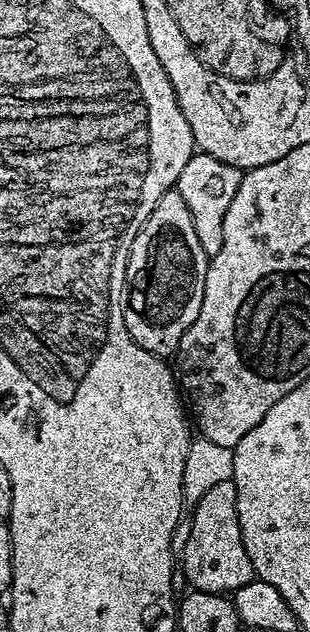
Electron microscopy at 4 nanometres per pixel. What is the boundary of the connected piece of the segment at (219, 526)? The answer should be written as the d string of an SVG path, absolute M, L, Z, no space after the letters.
M233 480L212 486L200 502L192 508L192 526L185 529L188 543L180 558L180 572L186 583L196 592L232 594L240 586L255 579L254 567L244 550L240 534L240 518L236 514L236 486Z

